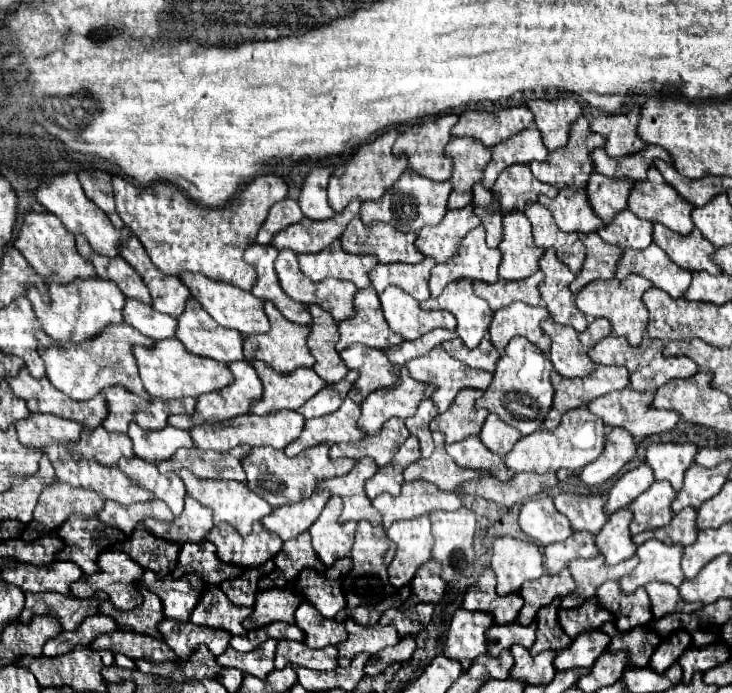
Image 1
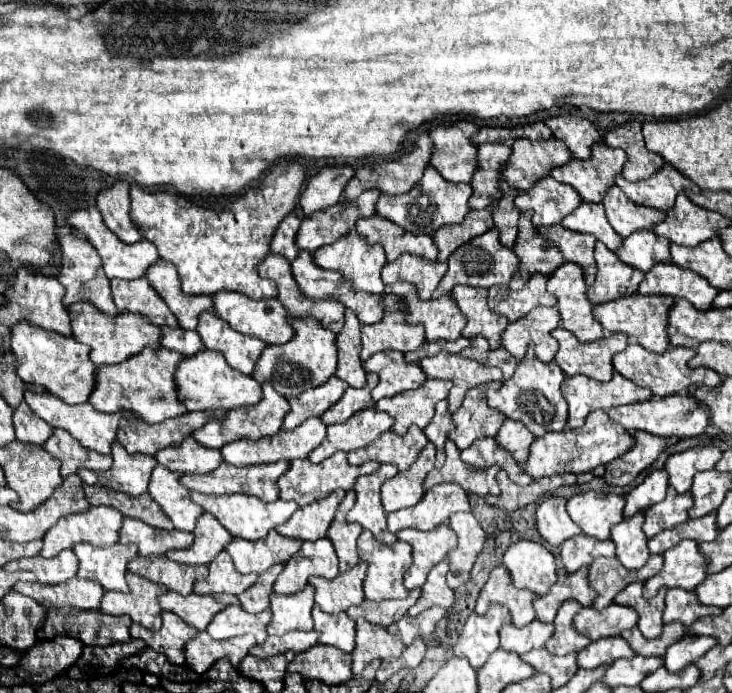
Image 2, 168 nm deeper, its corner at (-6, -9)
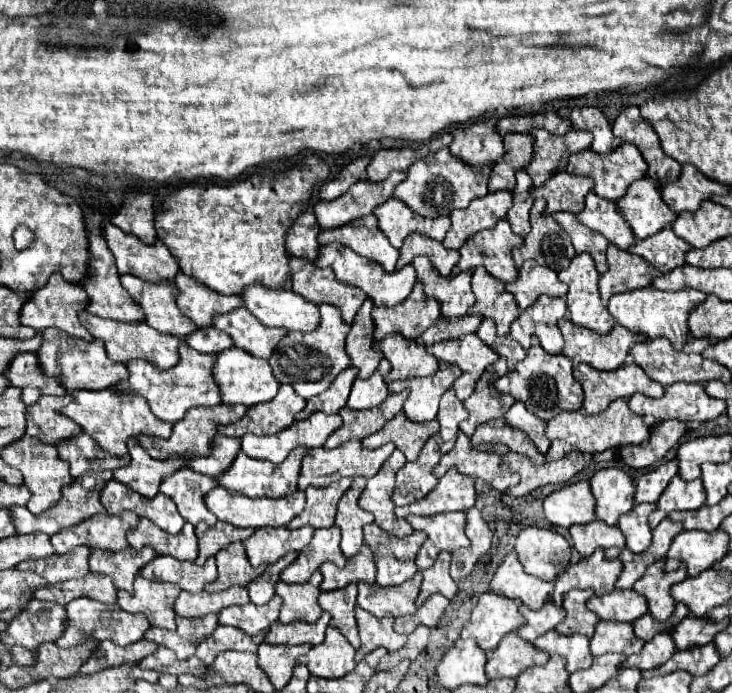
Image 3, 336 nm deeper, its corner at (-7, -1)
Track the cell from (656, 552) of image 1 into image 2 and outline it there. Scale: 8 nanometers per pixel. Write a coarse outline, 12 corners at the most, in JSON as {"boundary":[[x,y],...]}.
{"boundary":[[680,541],[664,553],[664,569],[646,583],[694,591],[708,575],[698,543]]}

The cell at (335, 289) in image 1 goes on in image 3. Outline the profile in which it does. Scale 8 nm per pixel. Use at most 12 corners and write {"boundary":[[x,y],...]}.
{"boundary":[[325,245],[313,265],[359,287],[375,307],[411,293],[415,269],[385,273],[345,245]]}

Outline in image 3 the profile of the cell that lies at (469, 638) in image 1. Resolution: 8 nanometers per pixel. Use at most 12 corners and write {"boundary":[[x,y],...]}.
{"boundary":[[483,593],[461,637],[483,651],[523,625],[521,601]]}

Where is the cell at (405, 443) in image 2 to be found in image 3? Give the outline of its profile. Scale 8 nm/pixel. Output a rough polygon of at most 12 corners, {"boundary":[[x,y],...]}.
{"boundary":[[399,413],[365,437],[365,449],[393,443],[413,461],[439,431],[437,421],[413,423]]}

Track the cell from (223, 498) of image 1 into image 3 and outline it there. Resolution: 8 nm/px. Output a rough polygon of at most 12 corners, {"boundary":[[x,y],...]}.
{"boundary":[[215,487],[205,505],[219,521],[253,529],[287,525],[305,493],[251,499]]}

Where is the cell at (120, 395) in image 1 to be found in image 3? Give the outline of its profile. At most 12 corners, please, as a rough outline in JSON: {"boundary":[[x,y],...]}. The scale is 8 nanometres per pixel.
{"boundary":[[243,405],[189,409],[169,441],[137,437],[155,459],[207,455],[217,425],[233,423]]}

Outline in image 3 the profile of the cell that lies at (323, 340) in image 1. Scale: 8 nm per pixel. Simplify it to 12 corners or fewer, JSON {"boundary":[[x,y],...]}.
{"boundary":[[363,301],[345,341],[359,377],[367,379],[383,355],[373,347],[373,303]]}

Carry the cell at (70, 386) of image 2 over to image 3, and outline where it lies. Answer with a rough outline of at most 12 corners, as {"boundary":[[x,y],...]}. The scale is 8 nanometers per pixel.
{"boundary":[[41,331],[41,371],[61,387],[107,389],[127,379],[101,339]]}

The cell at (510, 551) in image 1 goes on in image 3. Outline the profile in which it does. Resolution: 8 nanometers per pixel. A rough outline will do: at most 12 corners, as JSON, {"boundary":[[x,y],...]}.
{"boundary":[[527,527],[515,553],[525,573],[553,581],[571,559],[567,539]]}

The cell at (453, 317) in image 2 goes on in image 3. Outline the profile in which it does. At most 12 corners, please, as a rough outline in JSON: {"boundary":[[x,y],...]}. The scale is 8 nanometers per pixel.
{"boundary":[[427,257],[411,263],[423,293],[435,297],[445,319],[473,305],[471,273],[439,277]]}

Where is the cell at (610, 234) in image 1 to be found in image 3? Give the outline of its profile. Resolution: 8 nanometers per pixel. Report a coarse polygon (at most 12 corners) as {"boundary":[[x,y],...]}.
{"boundary":[[669,229],[635,241],[629,253],[661,273],[685,265],[691,245]]}

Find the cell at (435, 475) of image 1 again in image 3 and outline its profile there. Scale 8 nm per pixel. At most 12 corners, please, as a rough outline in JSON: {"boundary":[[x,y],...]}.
{"boundary":[[457,433],[449,451],[459,473],[479,477],[497,491],[519,481],[497,453],[473,449]]}

